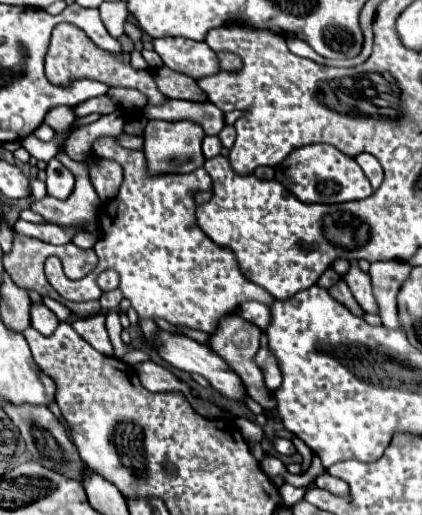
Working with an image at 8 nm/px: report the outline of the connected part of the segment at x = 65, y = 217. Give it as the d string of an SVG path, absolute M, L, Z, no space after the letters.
M63 144L59 145L59 152L55 159L61 161L74 174L73 193L67 197L67 201L45 197L43 201L33 202L30 209L41 215L45 221L51 221L55 225L81 225L81 223L95 221L99 199L95 197L95 189L89 179L87 163L67 159Z

